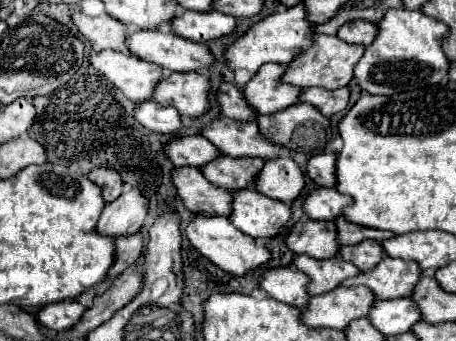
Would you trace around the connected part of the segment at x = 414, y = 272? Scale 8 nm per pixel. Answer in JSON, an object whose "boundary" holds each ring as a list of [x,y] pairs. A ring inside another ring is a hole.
{"boundary":[[[386,256],[384,262],[378,262],[374,270],[360,272],[354,278],[346,278],[344,286],[366,286],[374,292],[378,300],[392,300],[392,298],[406,298],[410,296],[414,284],[418,282],[418,266],[416,262],[406,262],[400,258]]]}

